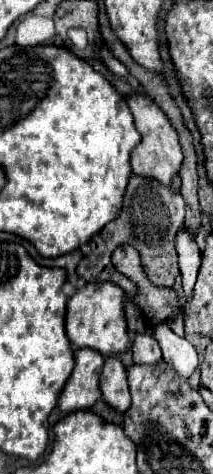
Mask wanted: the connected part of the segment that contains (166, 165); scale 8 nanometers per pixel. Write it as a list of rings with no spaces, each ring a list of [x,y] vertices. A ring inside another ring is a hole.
[[[136,92],[132,98],[128,98],[128,106],[132,110],[134,116],[134,124],[136,130],[142,134],[142,142],[132,150],[132,172],[136,176],[144,176],[144,178],[152,178],[158,180],[164,186],[172,184],[172,178],[180,172],[180,166],[184,162],[182,156],[182,146],[178,140],[178,132],[172,128],[170,120],[166,118],[166,114],[154,104],[152,98]]]

